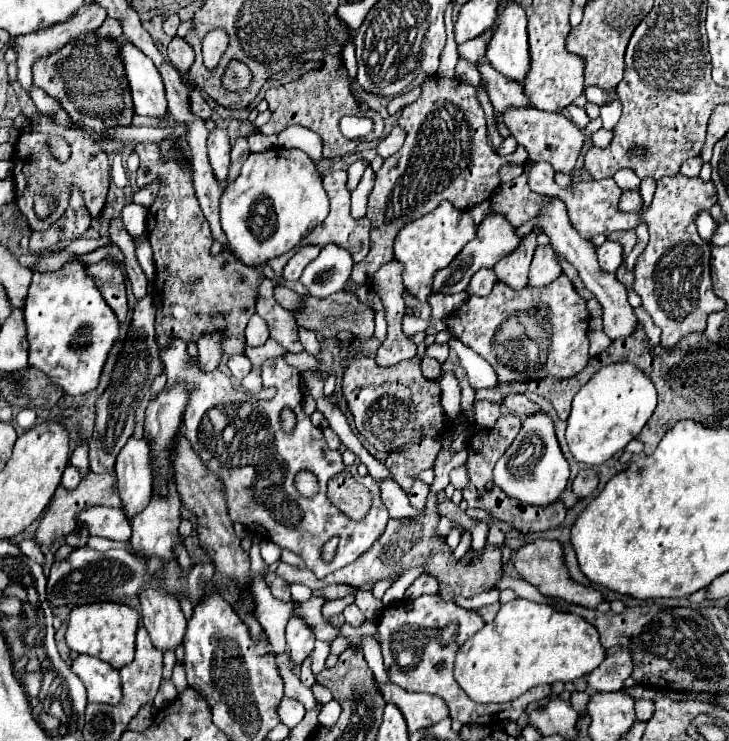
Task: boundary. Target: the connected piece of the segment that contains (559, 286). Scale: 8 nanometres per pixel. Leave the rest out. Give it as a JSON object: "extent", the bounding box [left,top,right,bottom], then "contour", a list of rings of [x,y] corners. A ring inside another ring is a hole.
{"extent":[444,274,588,382],"contour":[[[566,274],[544,290],[508,290],[494,284],[490,296],[470,296],[466,304],[444,318],[456,340],[482,356],[496,372],[498,382],[528,382],[544,376],[570,378],[588,364],[588,308]]]}

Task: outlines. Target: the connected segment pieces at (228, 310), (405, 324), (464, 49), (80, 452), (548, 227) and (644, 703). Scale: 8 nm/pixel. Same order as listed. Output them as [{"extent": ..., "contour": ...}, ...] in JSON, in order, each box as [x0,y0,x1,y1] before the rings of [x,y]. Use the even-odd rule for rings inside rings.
[{"extent":[136,144,264,372],"contour":[[[138,144],[136,154],[140,156],[140,168],[136,184],[138,188],[150,186],[154,180],[160,180],[158,198],[148,210],[148,240],[154,250],[156,262],[156,278],[152,288],[156,312],[156,340],[160,348],[168,348],[172,338],[182,338],[184,342],[198,342],[204,334],[222,334],[222,358],[218,362],[218,370],[228,372],[228,358],[234,354],[244,354],[244,328],[248,318],[256,312],[256,296],[258,284],[264,274],[262,268],[248,268],[242,262],[236,262],[232,254],[222,250],[218,256],[210,254],[212,234],[210,226],[200,214],[200,206],[196,202],[192,190],[192,172],[184,170],[178,162],[160,162],[158,144]],[[194,278],[200,282],[194,286],[194,292],[186,290],[186,284]],[[212,314],[224,314],[226,326],[216,328],[210,322]]]},{"extent":[402,315,430,336],"contour":[[[405,315],[402,321],[403,332],[408,336],[412,336],[418,332],[425,332],[429,325],[430,321],[424,321],[418,317],[408,315]]]},{"extent":[458,34,488,62],"contour":[[[482,34],[480,38],[474,38],[472,42],[464,42],[458,46],[460,58],[466,58],[470,62],[478,62],[484,58],[484,50],[488,44],[488,34]]]},{"extent":[70,444,90,478],"contour":[[[79,444],[70,456],[70,463],[80,470],[81,478],[84,478],[90,470],[88,451],[87,444]]]},{"extent":[536,198,636,340],"contour":[[[554,198],[552,202],[544,202],[542,208],[540,208],[540,212],[538,212],[538,216],[536,216],[536,226],[538,226],[544,234],[550,236],[552,248],[554,248],[560,256],[564,256],[564,258],[578,270],[578,274],[580,274],[584,286],[586,286],[586,288],[596,296],[596,300],[602,304],[602,308],[604,308],[604,314],[602,314],[602,318],[604,318],[604,332],[608,334],[608,338],[616,340],[616,338],[626,338],[628,334],[632,334],[634,328],[636,328],[636,314],[634,314],[632,306],[628,304],[626,288],[618,282],[618,278],[616,278],[614,274],[608,274],[608,272],[602,272],[602,270],[600,270],[600,266],[598,266],[598,262],[596,262],[596,250],[594,250],[594,246],[592,246],[588,240],[580,238],[580,234],[574,230],[572,222],[570,222],[570,218],[568,218],[568,212],[566,212],[564,202],[560,202],[558,198]]]},{"extent":[635,700,655,722],"contour":[[[637,700],[635,701],[635,710],[637,721],[648,722],[653,716],[655,705],[649,700]]]}]

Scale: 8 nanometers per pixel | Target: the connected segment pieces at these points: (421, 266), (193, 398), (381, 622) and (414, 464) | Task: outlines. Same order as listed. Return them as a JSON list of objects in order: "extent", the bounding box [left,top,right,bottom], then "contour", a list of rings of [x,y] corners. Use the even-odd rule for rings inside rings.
[{"extent":[394,202,476,302],"contour":[[[442,202],[430,214],[408,222],[394,240],[394,258],[404,266],[402,278],[406,292],[416,300],[426,302],[436,272],[446,268],[462,250],[462,246],[470,242],[474,236],[476,236],[476,224],[472,222],[470,214],[456,210],[450,202]]]},{"extent":[160,342,390,578],"contour":[[[172,342],[172,350],[160,350],[164,370],[168,374],[166,390],[178,382],[184,382],[188,388],[188,404],[184,408],[184,426],[186,438],[198,456],[206,462],[210,470],[220,474],[226,486],[228,514],[234,522],[240,522],[248,532],[272,540],[280,548],[292,550],[300,554],[306,566],[316,574],[316,578],[324,578],[330,572],[352,564],[364,552],[372,548],[372,544],[382,536],[390,516],[388,510],[382,510],[382,504],[372,506],[370,522],[348,522],[348,518],[330,504],[326,496],[326,482],[346,470],[342,464],[340,452],[328,450],[322,430],[312,426],[310,418],[302,412],[302,390],[300,376],[298,384],[286,388],[286,376],[282,368],[282,388],[278,388],[272,400],[256,400],[254,404],[240,404],[240,392],[232,388],[232,382],[222,372],[200,372],[198,364],[188,366],[188,354],[184,342]],[[290,408],[296,414],[296,426],[288,434],[280,426],[280,412]],[[284,464],[288,466],[288,476],[294,470],[294,476],[300,470],[308,470],[318,478],[318,494],[312,498],[304,498],[296,488],[294,480],[284,480]],[[332,536],[340,538],[340,546],[336,558],[326,564],[320,558],[320,548]]]},{"extent":[376,594,551,724],"contour":[[[436,594],[396,602],[396,610],[384,610],[380,614],[376,630],[384,656],[384,668],[390,680],[410,692],[428,692],[440,696],[448,706],[450,718],[458,720],[460,724],[496,724],[500,720],[518,720],[518,714],[522,714],[531,701],[539,701],[551,694],[550,685],[534,687],[524,696],[506,704],[476,704],[464,694],[464,690],[460,690],[460,686],[456,686],[452,676],[452,664],[460,644],[472,638],[482,626],[484,622],[474,610],[464,610]]]},{"extent":[384,436,442,492],"contour":[[[424,436],[424,438],[418,438],[408,450],[392,452],[384,464],[388,466],[390,474],[398,482],[398,486],[404,492],[408,492],[412,488],[414,480],[418,478],[418,474],[422,470],[434,466],[434,460],[436,460],[440,448],[442,448],[440,438]]]}]

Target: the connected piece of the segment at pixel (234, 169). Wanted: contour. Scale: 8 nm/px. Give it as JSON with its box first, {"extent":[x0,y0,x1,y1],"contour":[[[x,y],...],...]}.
{"extent":[228,136,250,180],"contour":[[[238,136],[234,146],[232,146],[232,164],[230,164],[230,174],[228,174],[228,180],[236,178],[236,174],[240,174],[240,166],[244,164],[244,160],[248,158],[250,150],[248,150],[248,142],[244,136]]]}

